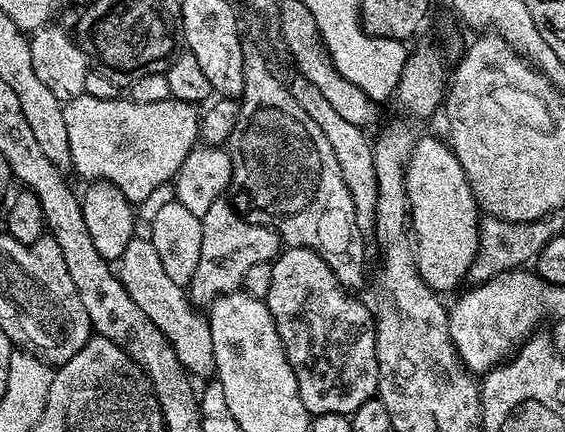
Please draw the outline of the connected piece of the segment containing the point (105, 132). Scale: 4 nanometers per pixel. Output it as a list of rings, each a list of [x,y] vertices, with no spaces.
[[[86,94],[63,105],[65,131],[69,134],[69,154],[73,172],[83,182],[106,182],[117,186],[132,204],[145,201],[166,181],[172,181],[181,162],[198,141],[198,109],[184,100],[167,97],[161,102],[139,103],[130,98],[93,98]]]

